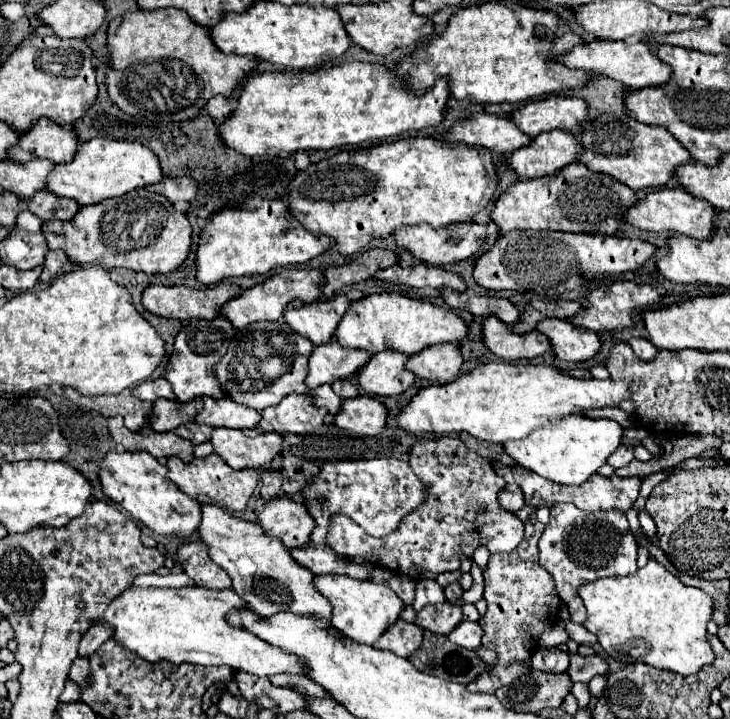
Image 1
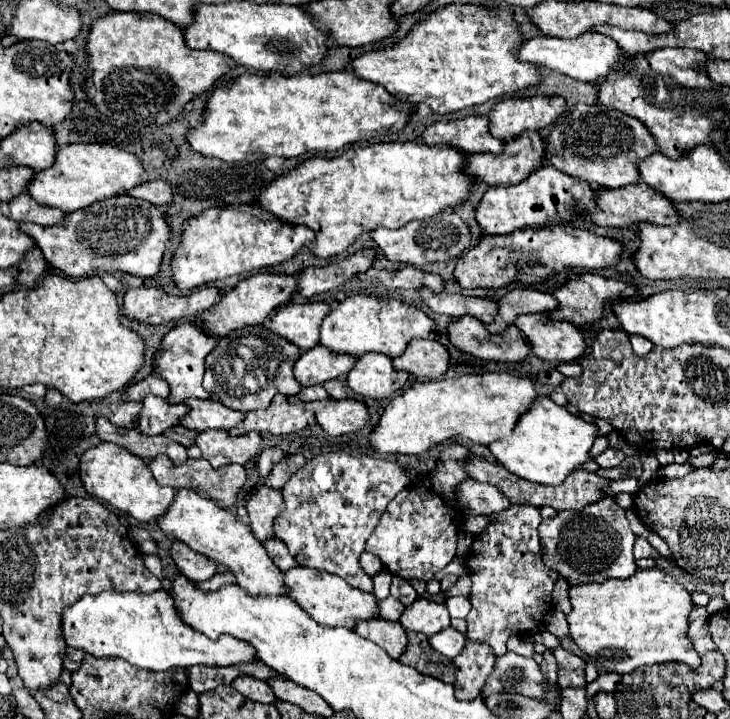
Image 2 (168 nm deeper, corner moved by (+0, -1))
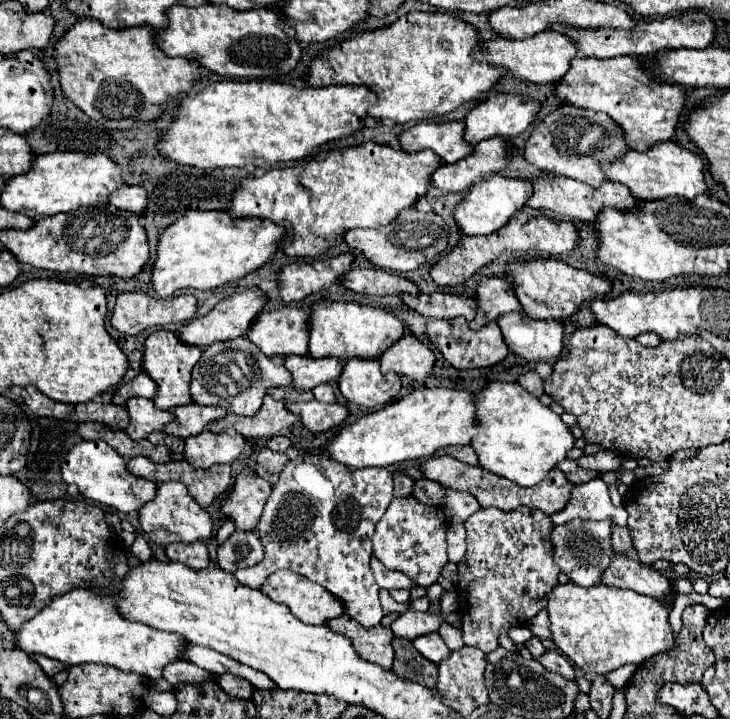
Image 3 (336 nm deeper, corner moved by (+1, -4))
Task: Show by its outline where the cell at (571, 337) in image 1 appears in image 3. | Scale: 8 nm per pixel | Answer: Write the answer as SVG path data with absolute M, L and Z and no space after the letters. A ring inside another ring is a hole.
M504 313L496 321L508 349L528 361L554 361L562 353L562 323L554 319L526 319L524 313Z

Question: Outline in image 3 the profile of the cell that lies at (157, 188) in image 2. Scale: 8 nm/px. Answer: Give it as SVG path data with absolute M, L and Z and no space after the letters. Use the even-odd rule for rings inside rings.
M122 185L108 197L108 205L114 205L116 209L130 211L130 213L142 213L146 207L146 189L144 187L130 187Z

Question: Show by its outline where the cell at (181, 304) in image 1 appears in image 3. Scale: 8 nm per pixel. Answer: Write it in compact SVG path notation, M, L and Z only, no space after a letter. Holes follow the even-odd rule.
M118 293L116 307L110 315L110 323L114 329L118 329L124 335L138 335L154 325L172 325L172 323L190 321L194 319L194 315L196 315L196 299L192 295L158 299L150 297L148 293Z

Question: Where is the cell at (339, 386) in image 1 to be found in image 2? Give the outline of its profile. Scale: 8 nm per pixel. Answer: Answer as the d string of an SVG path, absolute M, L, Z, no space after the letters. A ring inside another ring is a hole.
M329 380L329 382L323 384L323 388L329 390L329 396L331 396L331 398L345 398L345 396L347 396L341 380Z

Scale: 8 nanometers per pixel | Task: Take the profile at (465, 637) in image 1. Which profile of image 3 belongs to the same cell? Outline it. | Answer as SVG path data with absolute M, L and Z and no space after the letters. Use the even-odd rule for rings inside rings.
M430 633L430 635L416 637L412 641L412 645L418 649L418 653L422 657L426 657L432 663L440 663L442 659L446 659L450 655L450 649L446 647L446 643L442 641L442 637L438 633Z

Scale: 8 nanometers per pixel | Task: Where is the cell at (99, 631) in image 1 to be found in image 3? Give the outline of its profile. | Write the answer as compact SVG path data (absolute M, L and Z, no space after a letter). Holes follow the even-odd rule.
M34 657L34 661L42 667L42 671L52 679L58 671L62 671L62 669L66 669L66 665L58 665L58 661L50 661L50 659L46 659L46 657Z

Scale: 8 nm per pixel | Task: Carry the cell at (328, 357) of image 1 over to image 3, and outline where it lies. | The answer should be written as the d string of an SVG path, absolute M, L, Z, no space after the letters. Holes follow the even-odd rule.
M290 355L286 357L284 367L292 373L292 385L300 391L310 391L316 385L330 383L338 379L338 373L342 371L342 361L334 357L324 359L312 359L308 355Z

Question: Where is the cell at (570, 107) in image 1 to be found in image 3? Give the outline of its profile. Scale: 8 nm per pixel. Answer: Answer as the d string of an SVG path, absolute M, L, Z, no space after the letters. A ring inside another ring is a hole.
M490 95L464 117L464 139L478 145L486 137L520 135L534 123L536 113L538 103L522 101L522 95Z

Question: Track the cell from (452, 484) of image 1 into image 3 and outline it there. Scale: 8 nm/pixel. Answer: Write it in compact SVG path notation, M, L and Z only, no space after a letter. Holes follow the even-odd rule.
M414 497L392 499L384 517L376 525L374 533L374 557L380 559L388 569L408 575L416 585L430 587L436 583L442 567L448 563L446 557L446 517L440 507L422 505Z

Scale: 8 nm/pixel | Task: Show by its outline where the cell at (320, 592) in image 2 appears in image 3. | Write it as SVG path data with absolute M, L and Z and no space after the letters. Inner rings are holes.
M290 569L274 571L258 589L272 601L286 605L290 609L290 613L294 617L298 617L300 621L304 621L306 625L324 625L328 619L342 615L342 605L338 605L336 597L330 597L330 593L326 593L326 589L322 589L320 585L314 585L314 581L308 581L306 577L302 577Z

